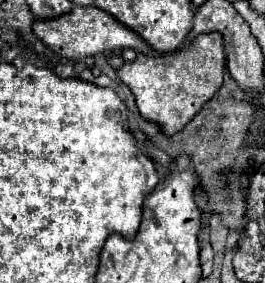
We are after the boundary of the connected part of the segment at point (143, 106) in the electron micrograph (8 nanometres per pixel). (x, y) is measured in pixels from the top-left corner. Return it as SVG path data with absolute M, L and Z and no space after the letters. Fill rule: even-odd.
M219 33L197 35L187 47L169 55L139 53L133 63L123 63L115 73L135 95L137 109L145 121L157 123L163 135L181 131L223 83L225 47Z

